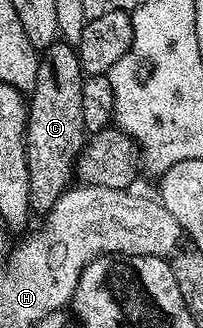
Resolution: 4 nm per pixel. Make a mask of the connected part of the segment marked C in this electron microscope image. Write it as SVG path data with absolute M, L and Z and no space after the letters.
M56 42L44 48L37 60L35 86L27 104L26 159L29 168L29 198L37 213L46 214L61 198L63 192L72 187L75 162L83 152L85 129L81 118L81 86L85 73L79 61L78 51L72 45Z

